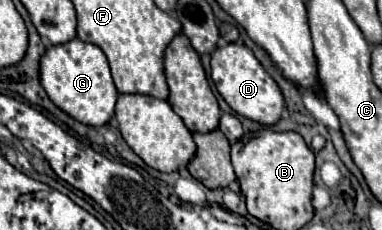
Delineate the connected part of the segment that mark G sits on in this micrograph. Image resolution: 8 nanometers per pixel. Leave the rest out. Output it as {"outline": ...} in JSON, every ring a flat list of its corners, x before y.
{"outline":[[71,39,61,45,51,45,41,55,39,73,41,73,41,85,47,91,49,99,67,115,71,115,75,121,99,127,113,117,113,107,119,91,113,85,107,57,97,45,85,43,81,39]]}

